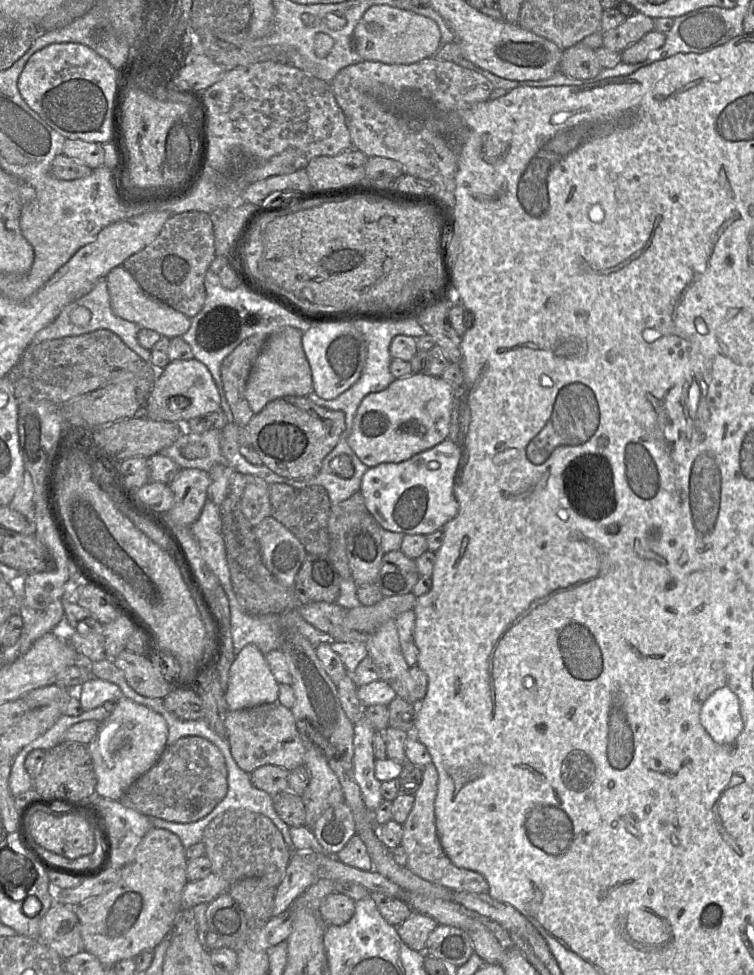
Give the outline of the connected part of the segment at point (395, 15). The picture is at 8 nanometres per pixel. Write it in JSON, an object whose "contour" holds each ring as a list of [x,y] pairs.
{"contour":[[[388,5],[370,7],[353,32],[353,49],[365,61],[413,64],[433,57],[440,47],[439,28],[433,20]]]}

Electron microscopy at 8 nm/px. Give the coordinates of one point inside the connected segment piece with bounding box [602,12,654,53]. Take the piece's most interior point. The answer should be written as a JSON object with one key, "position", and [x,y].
{"position":[631,30]}

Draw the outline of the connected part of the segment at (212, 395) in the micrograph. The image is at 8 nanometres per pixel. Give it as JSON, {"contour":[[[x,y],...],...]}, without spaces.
{"contour":[[[196,358],[170,361],[165,368],[158,370],[147,404],[152,404],[152,417],[147,417],[148,419],[183,423],[183,425],[186,425],[191,418],[221,409],[220,395],[212,374],[207,366]]]}

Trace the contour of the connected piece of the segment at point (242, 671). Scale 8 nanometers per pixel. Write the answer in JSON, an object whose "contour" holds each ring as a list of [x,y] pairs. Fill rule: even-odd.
{"contour":[[[252,644],[235,657],[229,670],[225,700],[228,711],[253,708],[278,701],[279,683],[265,655]]]}

